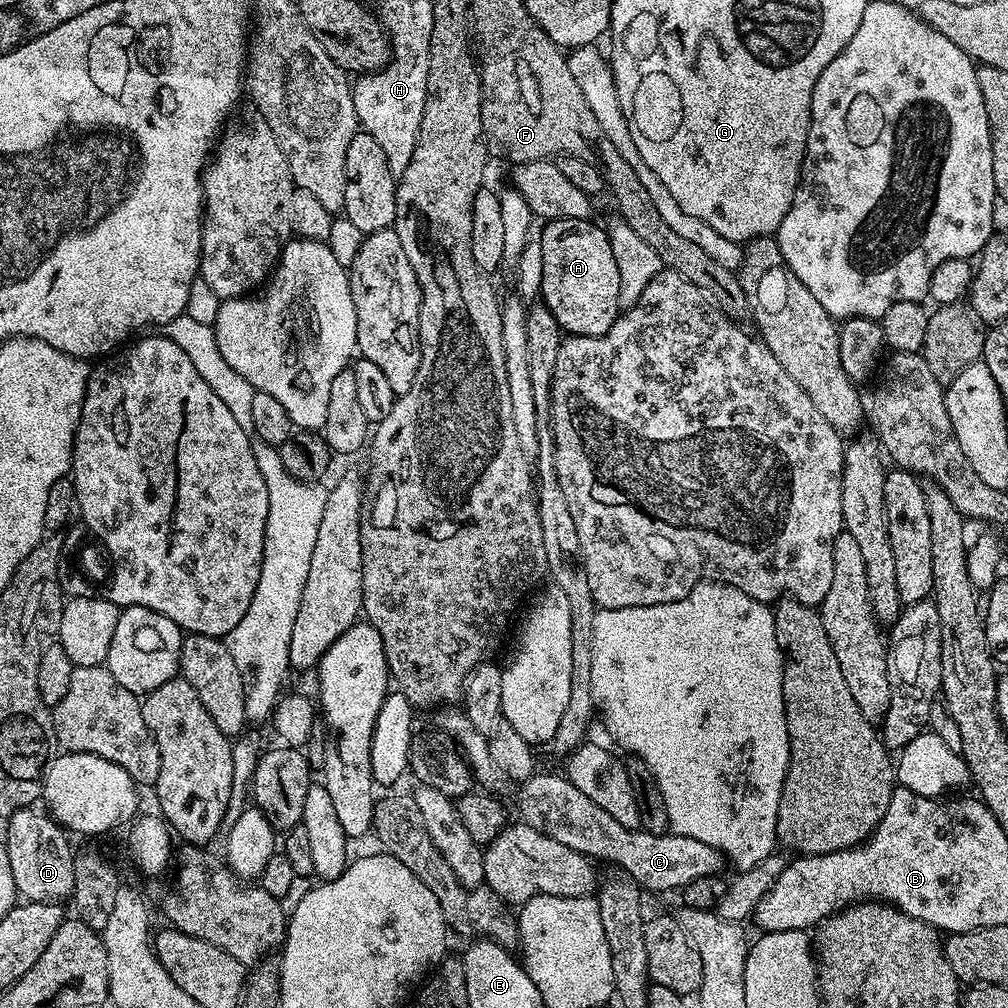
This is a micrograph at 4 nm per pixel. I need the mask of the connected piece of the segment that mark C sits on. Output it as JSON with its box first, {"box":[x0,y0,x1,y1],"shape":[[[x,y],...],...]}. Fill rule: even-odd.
{"box":[518,772,726,892],"shape":[[[538,772],[521,788],[518,806],[525,823],[591,859],[604,858],[618,864],[617,867],[635,879],[645,891],[664,892],[678,886],[686,888],[694,876],[714,876],[712,874],[726,865],[721,850],[691,836],[625,828],[588,795],[578,791],[571,779]]]}

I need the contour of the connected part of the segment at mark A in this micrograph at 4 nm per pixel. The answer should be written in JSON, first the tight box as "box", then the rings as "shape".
{"box":[541,219,621,336],"shape":[[[591,219],[554,220],[541,231],[542,296],[548,308],[555,311],[557,322],[565,333],[574,336],[604,336],[612,329],[612,324],[621,311],[620,275],[618,262],[614,262],[614,250],[610,250],[607,231]]]}

